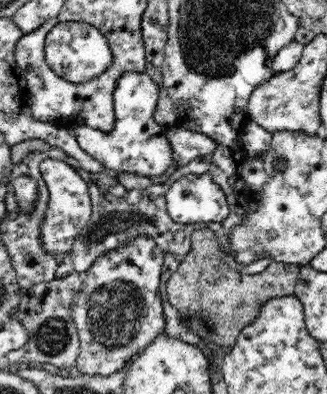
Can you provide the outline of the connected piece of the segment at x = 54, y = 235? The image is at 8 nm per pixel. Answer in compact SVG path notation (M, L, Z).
M46 158L39 164L41 179L47 187L49 195L46 214L40 228L42 250L50 255L66 255L72 253L72 246L80 235L80 230L91 221L92 203L87 182L63 160Z

